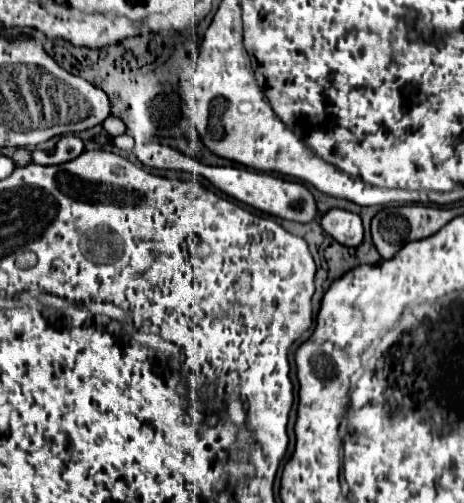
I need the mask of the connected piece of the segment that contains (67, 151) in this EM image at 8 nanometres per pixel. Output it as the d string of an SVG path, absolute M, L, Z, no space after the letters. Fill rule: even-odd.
M63 136L53 150L49 150L49 152L47 150L35 150L31 154L31 158L35 164L43 164L43 166L65 164L65 162L81 156L83 150L85 150L85 144L79 136Z

